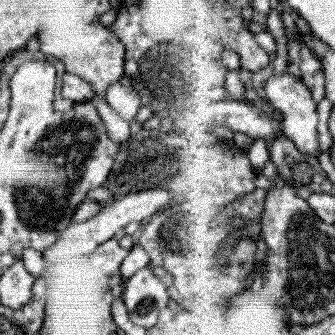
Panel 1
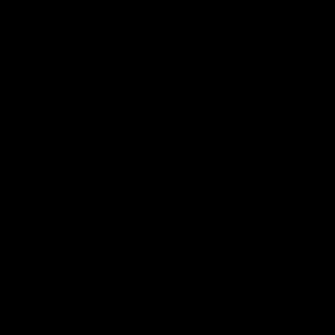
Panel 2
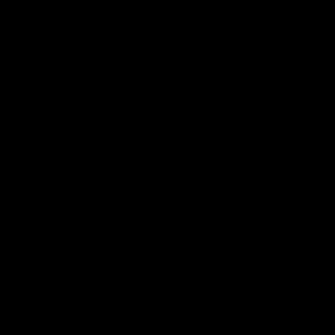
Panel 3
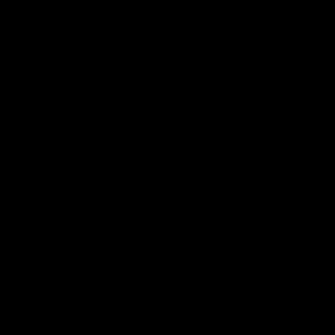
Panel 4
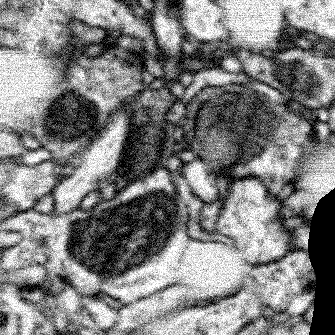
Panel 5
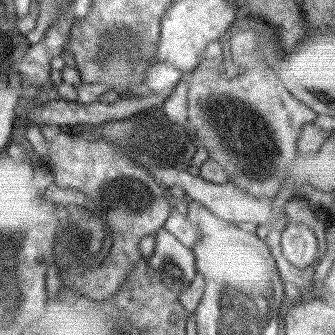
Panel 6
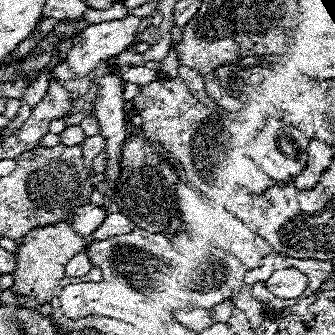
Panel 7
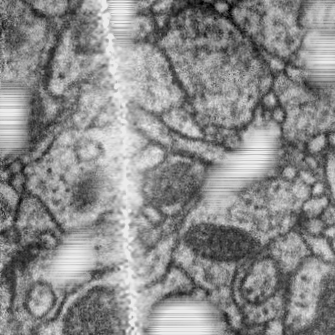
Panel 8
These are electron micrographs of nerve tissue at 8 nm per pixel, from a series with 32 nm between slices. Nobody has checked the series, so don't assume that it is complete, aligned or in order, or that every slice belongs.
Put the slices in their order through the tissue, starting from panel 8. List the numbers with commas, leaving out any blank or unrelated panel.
8, 6, 7, 1, 5

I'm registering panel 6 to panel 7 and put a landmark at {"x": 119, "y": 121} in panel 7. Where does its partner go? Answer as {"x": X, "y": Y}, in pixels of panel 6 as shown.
{"x": 77, "y": 120}

